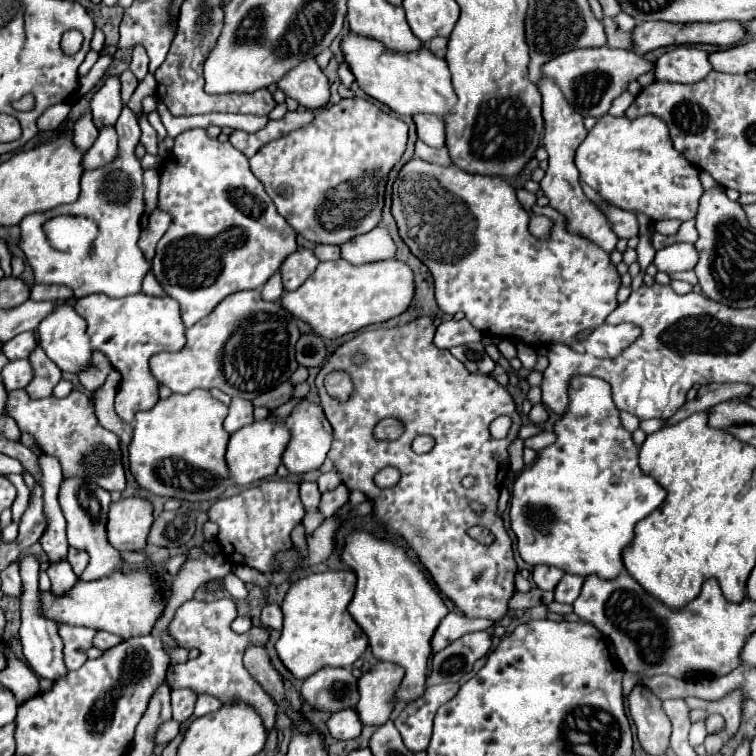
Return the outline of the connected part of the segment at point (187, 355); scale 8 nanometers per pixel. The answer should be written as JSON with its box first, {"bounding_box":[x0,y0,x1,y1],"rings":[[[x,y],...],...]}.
{"bounding_box":[150,290,300,400],"rings":[[[248,290],[248,292],[228,296],[224,302],[220,302],[220,306],[216,306],[216,310],[212,310],[212,314],[208,318],[204,318],[204,320],[196,322],[196,326],[188,328],[186,338],[188,338],[188,342],[180,352],[172,352],[172,354],[162,352],[150,360],[150,370],[156,376],[156,380],[162,382],[164,386],[168,386],[172,392],[188,394],[198,388],[204,388],[204,390],[218,388],[218,390],[226,392],[228,396],[254,400],[256,396],[290,380],[292,372],[298,366],[296,360],[292,358],[294,344],[300,338],[296,318],[292,318],[292,314],[288,310],[284,310],[280,304],[266,302],[260,296],[260,290]]]}

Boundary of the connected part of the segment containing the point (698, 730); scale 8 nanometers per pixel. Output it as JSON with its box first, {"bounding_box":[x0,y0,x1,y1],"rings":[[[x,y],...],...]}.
{"bounding_box":[689,721,707,749],"rings":[[[698,721],[692,724],[689,732],[689,742],[690,745],[695,749],[707,736],[707,731],[704,721]]]}

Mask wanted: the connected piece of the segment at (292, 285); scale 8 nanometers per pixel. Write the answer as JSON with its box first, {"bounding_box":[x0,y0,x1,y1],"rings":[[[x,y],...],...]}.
{"bounding_box":[280,248,318,290],"rings":[[[310,248],[296,250],[294,254],[290,254],[280,266],[284,288],[296,290],[298,286],[302,286],[304,280],[316,270],[316,266],[318,266],[318,258],[316,258],[314,250],[310,250]]]}

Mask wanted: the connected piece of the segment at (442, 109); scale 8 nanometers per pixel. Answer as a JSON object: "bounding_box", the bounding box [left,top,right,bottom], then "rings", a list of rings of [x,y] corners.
{"bounding_box":[342,34,456,118],"rings":[[[348,34],[342,40],[344,60],[350,64],[350,70],[358,86],[378,102],[386,104],[400,116],[416,114],[434,114],[444,118],[452,106],[456,106],[456,94],[450,82],[450,72],[444,60],[436,58],[426,48],[420,48],[416,54],[396,54],[386,50],[380,42],[368,40],[364,36]]]}

